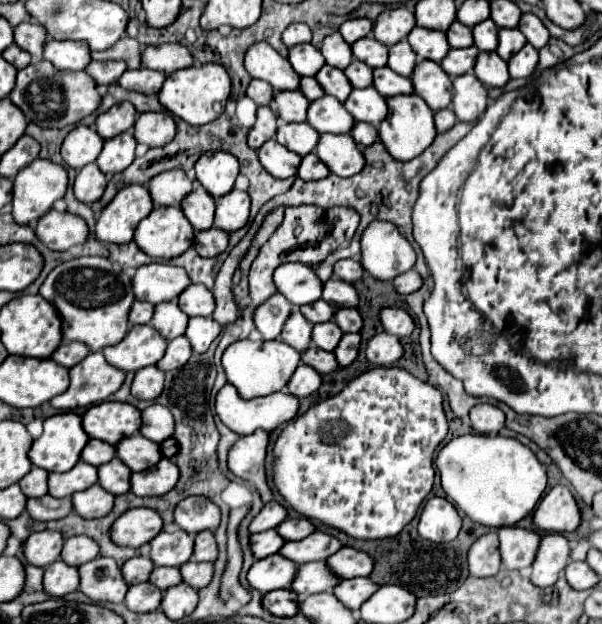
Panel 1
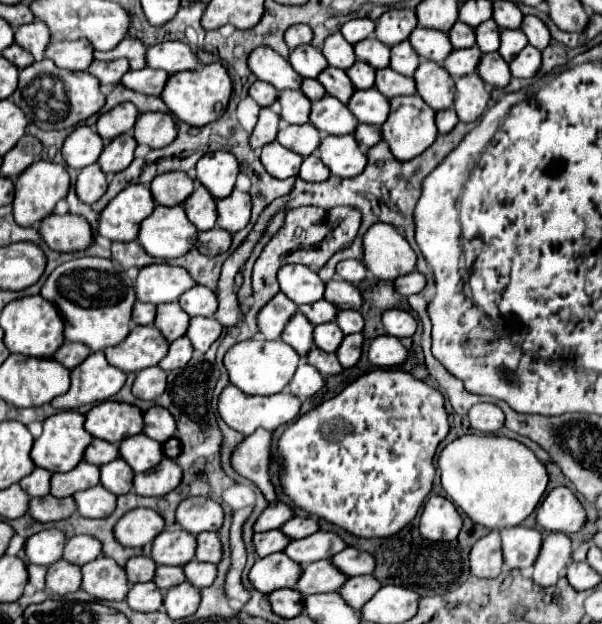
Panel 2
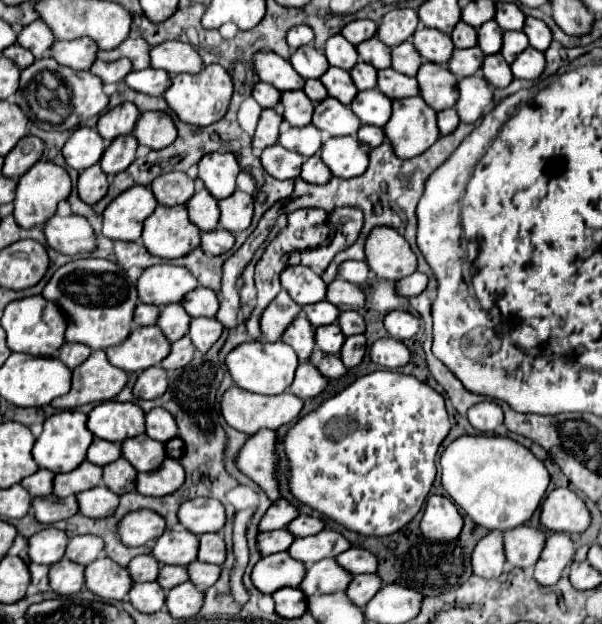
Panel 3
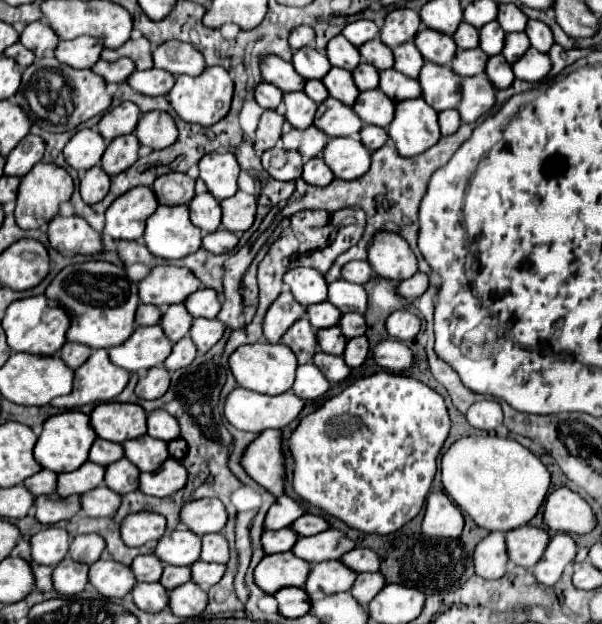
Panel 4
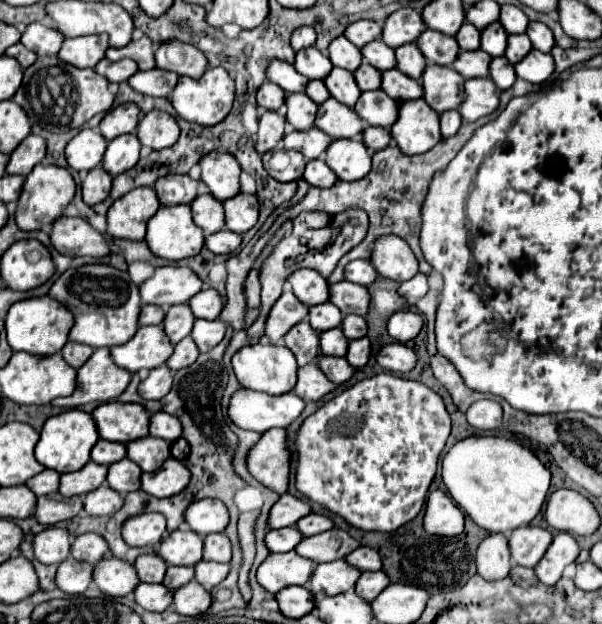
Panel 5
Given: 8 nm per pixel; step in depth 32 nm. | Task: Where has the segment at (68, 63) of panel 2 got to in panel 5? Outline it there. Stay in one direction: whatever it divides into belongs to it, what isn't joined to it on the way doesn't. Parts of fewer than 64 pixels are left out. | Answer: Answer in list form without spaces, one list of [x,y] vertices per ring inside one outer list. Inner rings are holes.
[[[76,36],[64,40],[58,58],[76,68],[94,68],[104,58],[106,50],[108,36]]]

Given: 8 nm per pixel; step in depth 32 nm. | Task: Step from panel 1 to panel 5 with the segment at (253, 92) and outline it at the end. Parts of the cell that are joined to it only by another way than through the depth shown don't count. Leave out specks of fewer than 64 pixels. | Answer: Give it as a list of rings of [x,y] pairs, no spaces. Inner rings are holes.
[[[264,82],[260,86],[256,98],[258,98],[258,106],[262,106],[266,110],[278,110],[286,100],[286,92],[274,82]]]

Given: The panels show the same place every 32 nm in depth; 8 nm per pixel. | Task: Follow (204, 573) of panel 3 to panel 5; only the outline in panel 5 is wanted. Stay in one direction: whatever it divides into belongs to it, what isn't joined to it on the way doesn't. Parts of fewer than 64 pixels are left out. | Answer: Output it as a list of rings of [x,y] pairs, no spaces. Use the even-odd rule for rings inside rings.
[[[198,562],[194,566],[196,570],[196,580],[206,588],[212,590],[214,586],[218,586],[230,572],[230,564],[220,564],[220,562]]]

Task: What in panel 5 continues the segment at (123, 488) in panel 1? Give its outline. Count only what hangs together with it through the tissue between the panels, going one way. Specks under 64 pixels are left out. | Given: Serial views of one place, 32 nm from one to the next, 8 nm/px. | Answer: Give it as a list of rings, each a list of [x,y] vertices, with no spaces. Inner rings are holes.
[[[124,458],[108,468],[106,482],[110,488],[118,490],[120,494],[128,494],[140,490],[140,476],[142,468],[138,468],[138,464],[134,464],[130,458]]]

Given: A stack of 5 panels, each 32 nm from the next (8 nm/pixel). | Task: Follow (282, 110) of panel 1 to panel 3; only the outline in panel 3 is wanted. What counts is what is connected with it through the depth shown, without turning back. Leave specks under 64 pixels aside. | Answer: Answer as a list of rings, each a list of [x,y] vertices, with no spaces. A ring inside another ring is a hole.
[[[282,92],[282,104],[284,104],[284,120],[288,120],[292,126],[308,126],[312,122],[314,114],[314,102],[302,92]]]

